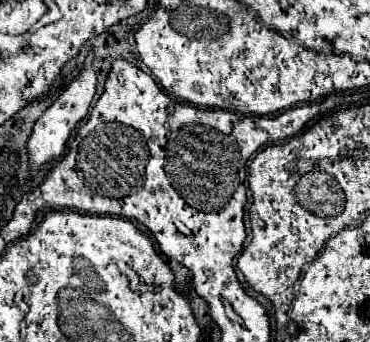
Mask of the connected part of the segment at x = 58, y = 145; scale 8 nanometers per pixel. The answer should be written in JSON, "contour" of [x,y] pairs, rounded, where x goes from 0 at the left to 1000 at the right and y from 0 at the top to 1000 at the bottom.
{"contour":[[[241,152],[235,170],[230,170],[230,181],[224,181],[219,216],[170,263],[170,275],[95,357],[89,392],[84,392],[78,415],[73,415],[73,439],[78,439],[78,456],[84,456],[84,474],[89,474],[84,485],[89,491],[111,491],[116,474],[127,474],[138,462],[159,462],[176,444],[176,415],[181,415],[192,380],[208,368],[208,357],[219,345],[235,339],[246,292],[257,281],[257,246],[262,246],[262,216],[251,205],[251,175],[257,175],[257,158]]]}

